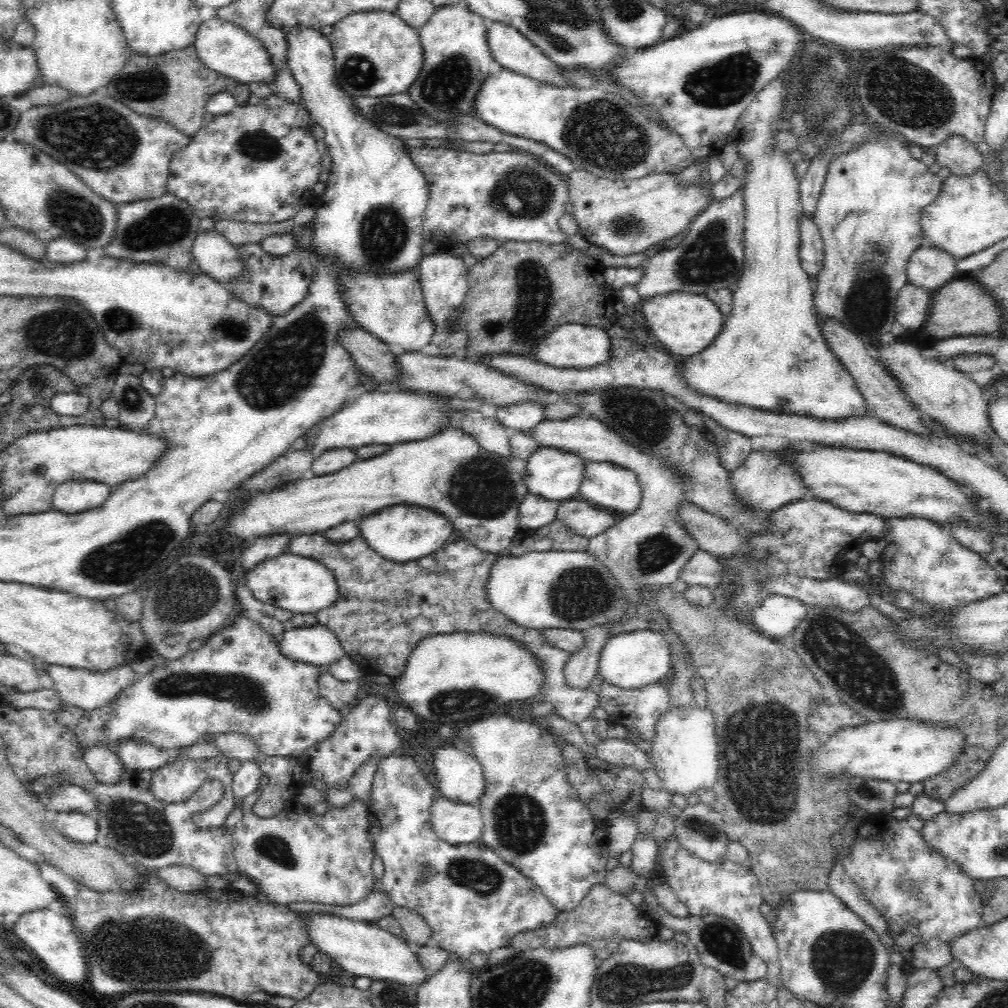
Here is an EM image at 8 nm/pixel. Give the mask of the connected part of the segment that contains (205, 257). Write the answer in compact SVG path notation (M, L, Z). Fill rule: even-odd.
M214 230L194 237L191 258L202 273L222 284L236 279L244 268L237 248Z

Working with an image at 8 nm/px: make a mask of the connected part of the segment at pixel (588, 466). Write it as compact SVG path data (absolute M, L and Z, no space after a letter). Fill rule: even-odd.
M584 462L582 482L578 490L586 502L626 516L641 502L641 486L636 473L610 462Z

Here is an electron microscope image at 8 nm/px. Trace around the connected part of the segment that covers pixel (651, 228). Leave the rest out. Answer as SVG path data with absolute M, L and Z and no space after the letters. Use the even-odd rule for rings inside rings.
M574 169L564 178L578 233L613 256L639 254L660 242L673 240L690 229L694 219L716 201L706 178L682 184L677 174L654 173L632 180L612 180L582 169Z

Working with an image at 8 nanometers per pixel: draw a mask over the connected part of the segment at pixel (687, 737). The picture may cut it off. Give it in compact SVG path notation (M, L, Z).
M694 704L692 707L669 710L660 718L650 751L650 760L660 777L660 788L690 801L697 800L698 790L712 790L719 772L714 717L707 708L700 710Z

